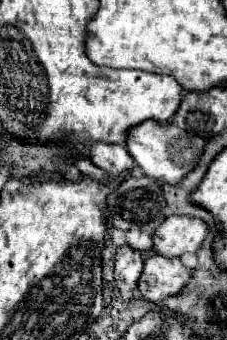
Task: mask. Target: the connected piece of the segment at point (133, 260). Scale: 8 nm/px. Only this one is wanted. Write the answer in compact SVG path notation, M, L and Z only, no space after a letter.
M124 244L116 250L114 276L116 276L116 284L118 284L124 300L134 298L138 274L142 272L142 266L144 266L144 260L142 260L142 254L138 250L130 248L128 244Z

